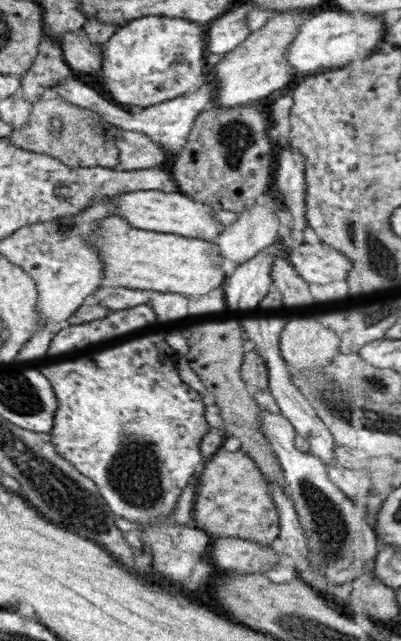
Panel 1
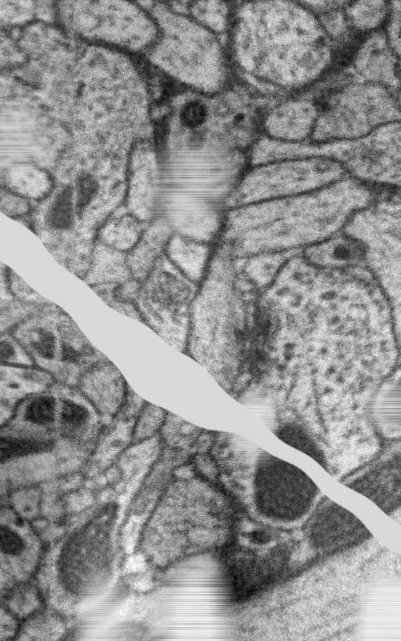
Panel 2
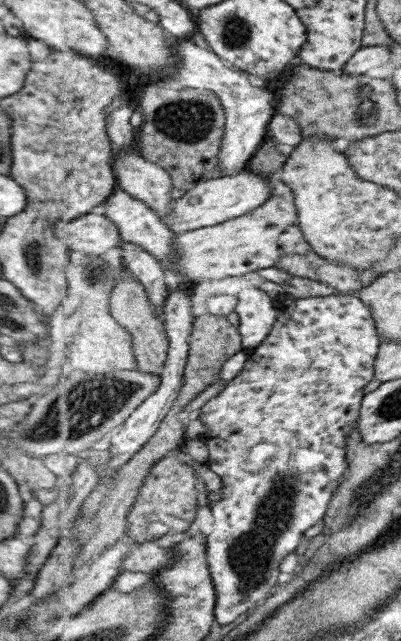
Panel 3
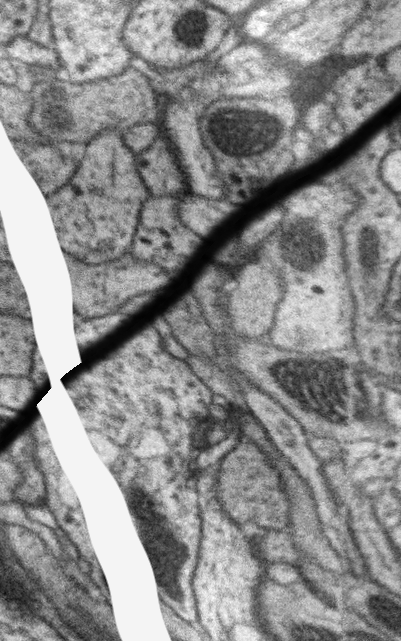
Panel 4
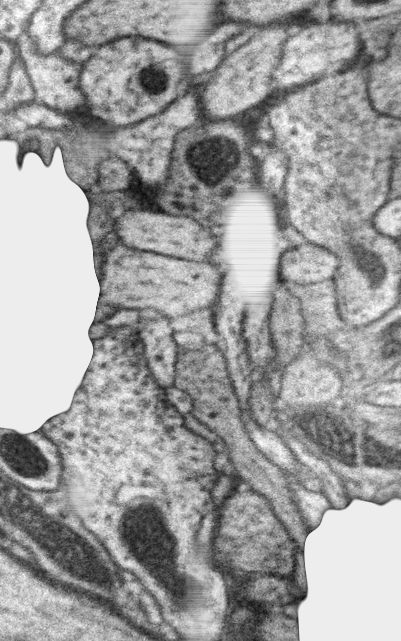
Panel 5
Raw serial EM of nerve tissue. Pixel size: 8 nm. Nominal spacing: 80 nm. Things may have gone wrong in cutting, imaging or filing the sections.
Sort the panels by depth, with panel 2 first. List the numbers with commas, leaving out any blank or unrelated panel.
2, 1, 5, 3, 4

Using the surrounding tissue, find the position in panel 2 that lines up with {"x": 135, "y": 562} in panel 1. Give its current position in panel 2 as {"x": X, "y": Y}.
{"x": 282, "y": 578}

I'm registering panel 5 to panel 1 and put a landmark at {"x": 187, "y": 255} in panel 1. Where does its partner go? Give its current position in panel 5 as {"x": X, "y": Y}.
{"x": 170, "y": 272}

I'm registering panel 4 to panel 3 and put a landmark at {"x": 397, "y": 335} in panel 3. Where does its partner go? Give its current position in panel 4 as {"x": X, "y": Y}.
{"x": 4, "y": 362}

